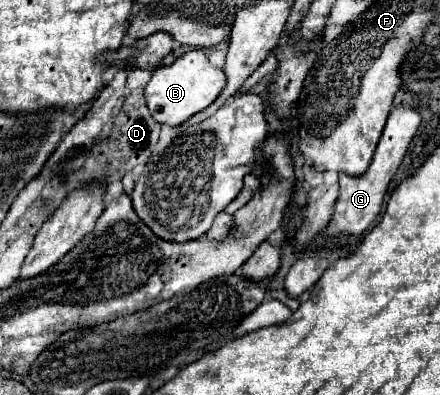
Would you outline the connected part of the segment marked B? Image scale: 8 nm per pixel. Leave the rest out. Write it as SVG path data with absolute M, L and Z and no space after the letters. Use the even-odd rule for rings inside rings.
M190 50L182 54L174 64L156 68L144 90L144 96L148 110L156 122L180 126L194 114L208 108L208 104L212 104L220 96L220 90L224 90L224 82L224 70L212 66L204 50Z

